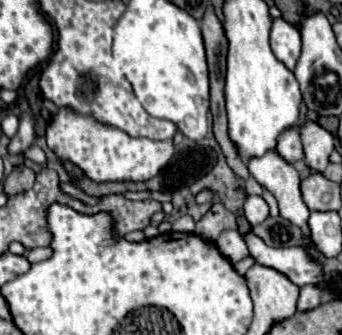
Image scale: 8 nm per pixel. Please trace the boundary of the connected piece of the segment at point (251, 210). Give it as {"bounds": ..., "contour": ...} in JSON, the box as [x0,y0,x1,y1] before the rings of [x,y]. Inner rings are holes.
{"bounds":[243,196,269,226],"contour":[[[249,196],[243,206],[243,212],[245,212],[245,218],[249,220],[250,225],[255,226],[269,216],[269,206],[261,196]]]}

